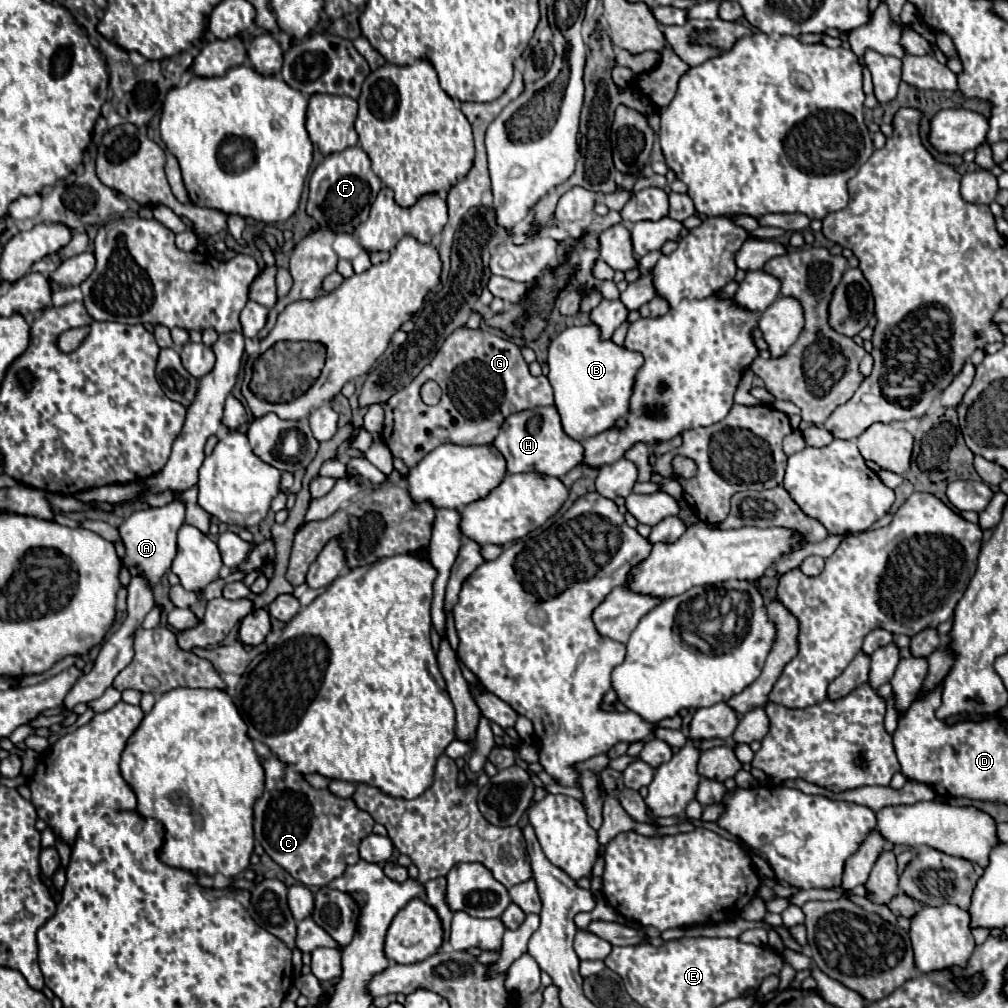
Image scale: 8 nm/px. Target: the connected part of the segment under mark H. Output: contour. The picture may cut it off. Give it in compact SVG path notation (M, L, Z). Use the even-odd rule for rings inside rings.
M554 405L510 415L502 425L500 435L494 439L494 445L506 457L510 473L536 471L544 475L564 477L570 469L582 463L582 443L574 441L572 437L566 437L558 417L558 409L554 409Z

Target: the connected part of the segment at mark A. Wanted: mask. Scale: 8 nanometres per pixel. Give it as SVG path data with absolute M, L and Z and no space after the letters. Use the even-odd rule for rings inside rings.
M172 499L164 507L148 507L134 511L122 525L120 525L120 537L126 547L124 563L130 567L132 575L144 575L150 585L158 583L160 577L170 569L172 559L176 557L176 533L180 525L184 525L184 513L186 507L180 499Z

